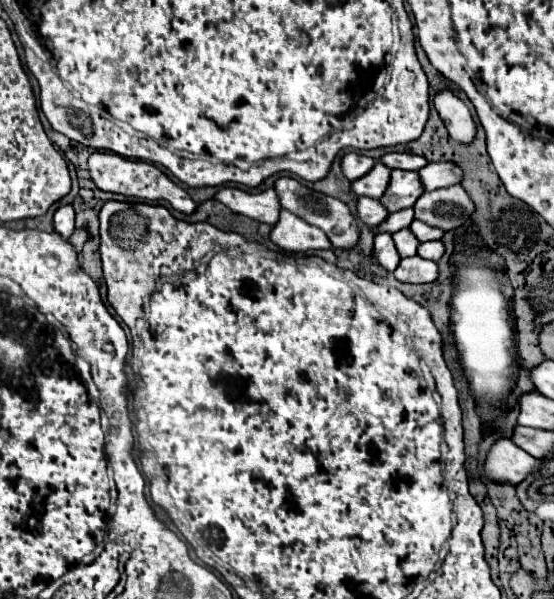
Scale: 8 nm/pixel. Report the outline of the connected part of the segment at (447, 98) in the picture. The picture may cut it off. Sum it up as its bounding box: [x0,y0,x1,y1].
[433,88,475,144]

